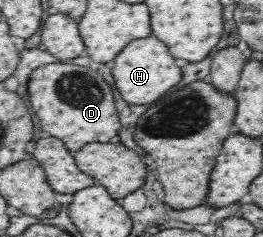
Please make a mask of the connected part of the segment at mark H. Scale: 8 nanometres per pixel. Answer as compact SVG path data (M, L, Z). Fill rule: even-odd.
M156 37L136 39L128 43L122 49L122 53L114 59L112 75L114 75L116 87L122 93L124 101L132 105L144 105L144 103L152 103L160 99L166 91L170 91L182 79L182 71L176 65L174 57L168 53L168 47L162 41L158 41Z

